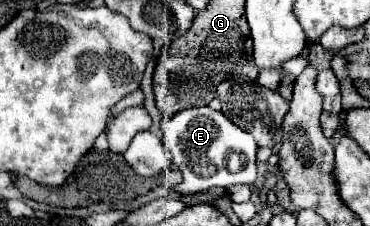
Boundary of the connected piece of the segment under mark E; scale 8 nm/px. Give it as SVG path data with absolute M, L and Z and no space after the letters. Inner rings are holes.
M209 106L187 108L163 120L163 144L173 158L173 164L183 172L179 194L197 194L215 186L231 188L235 184L255 184L257 144L251 134L235 126L223 112ZM235 154L235 170L229 170L229 158Z

